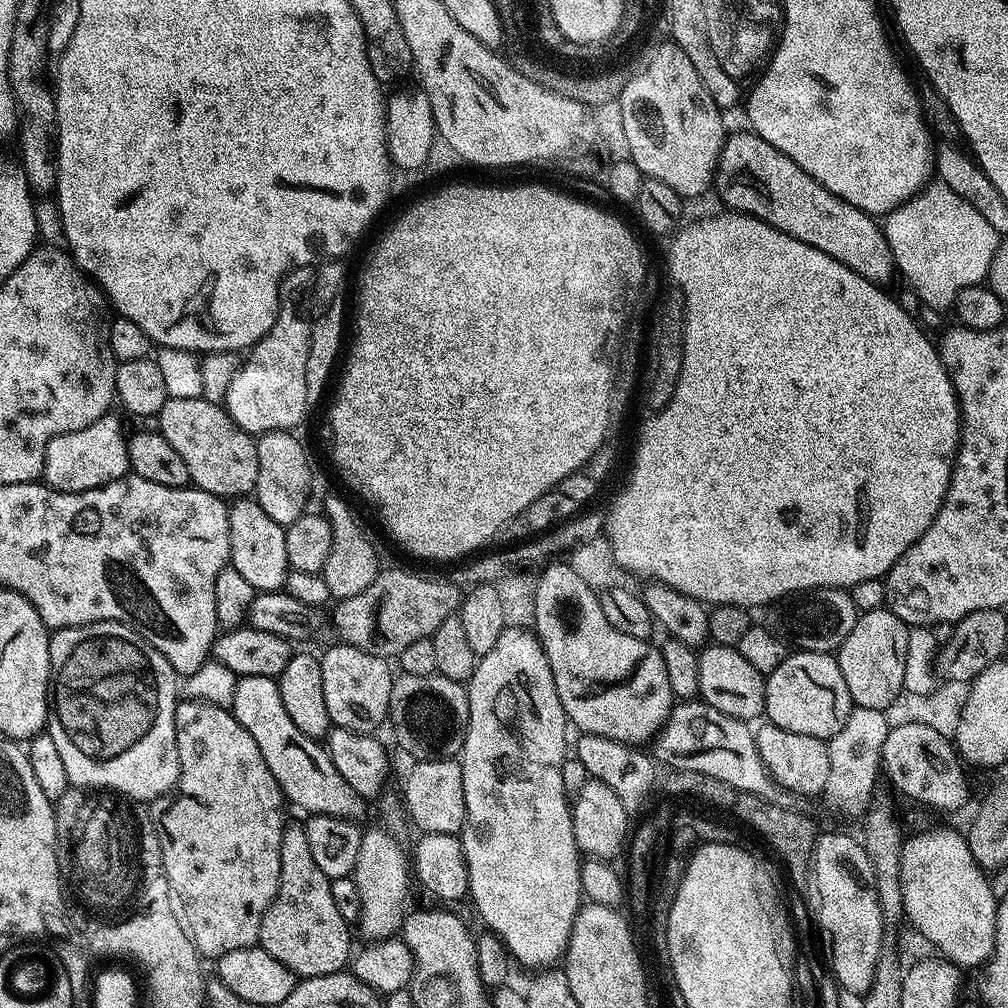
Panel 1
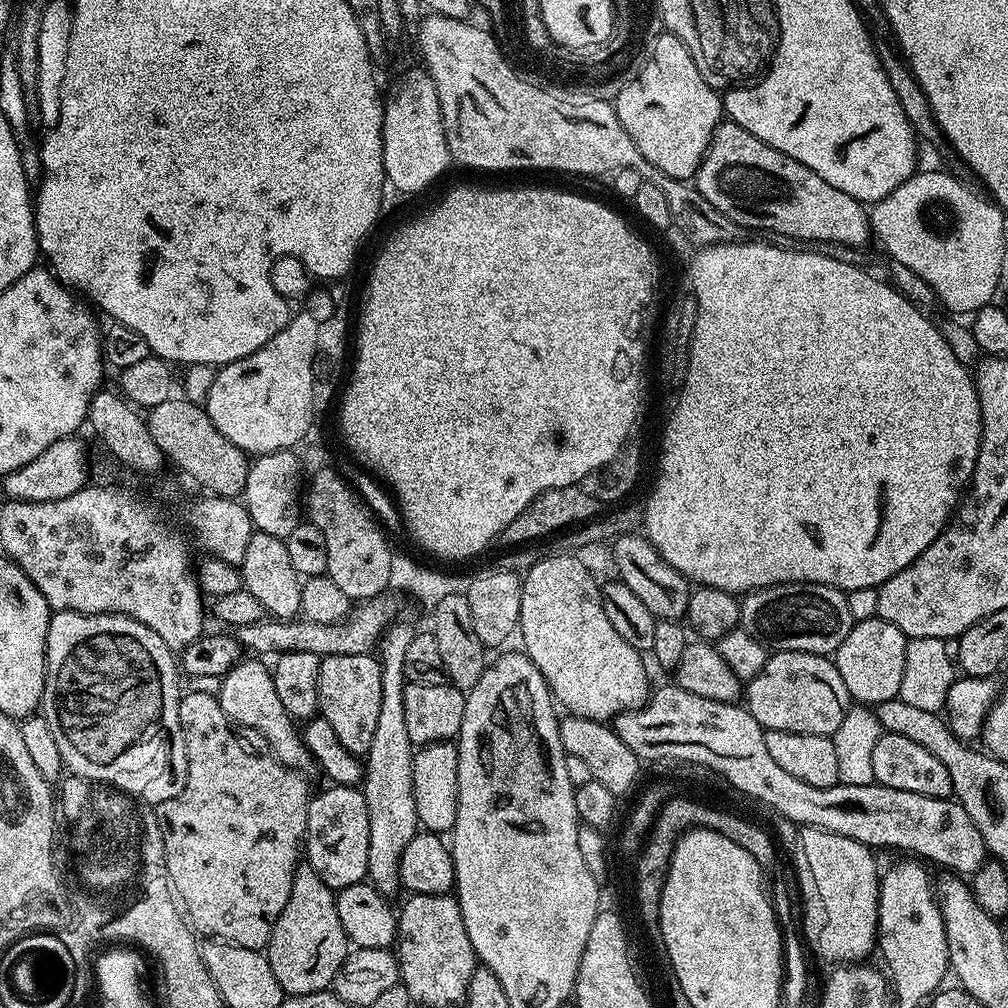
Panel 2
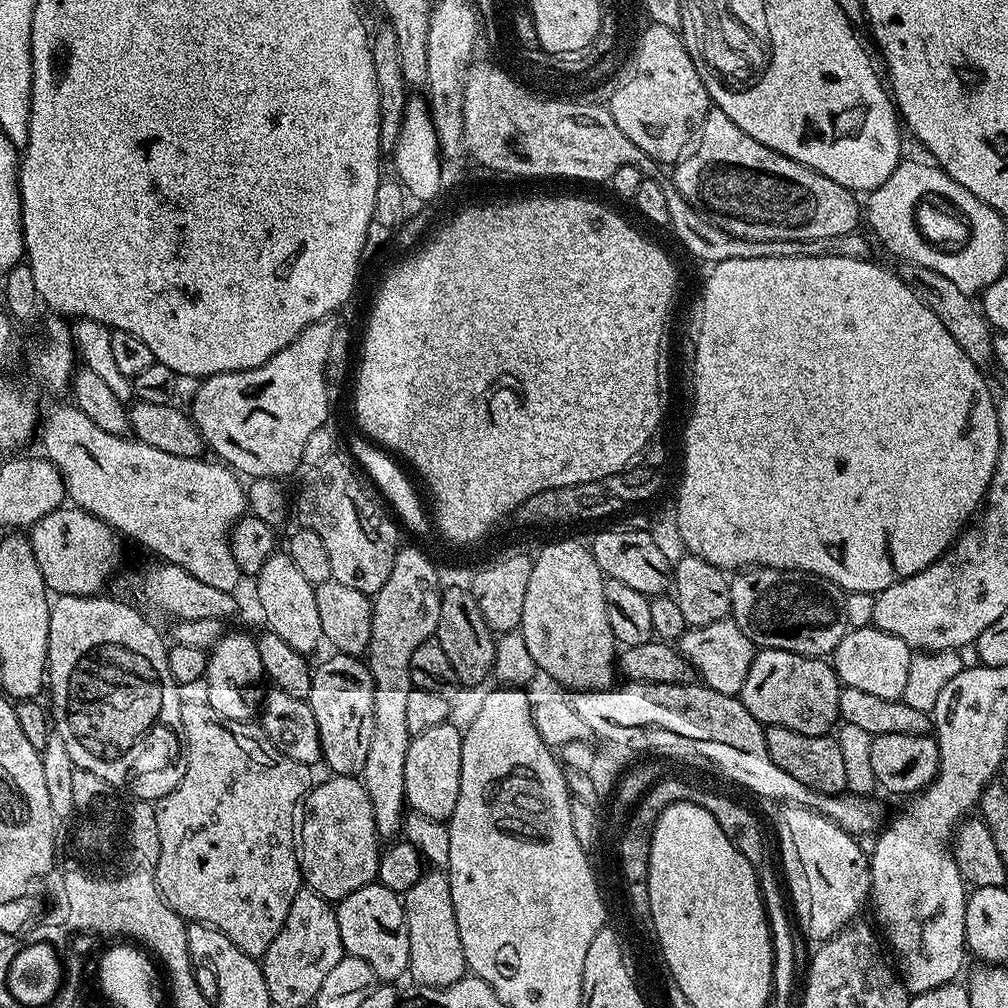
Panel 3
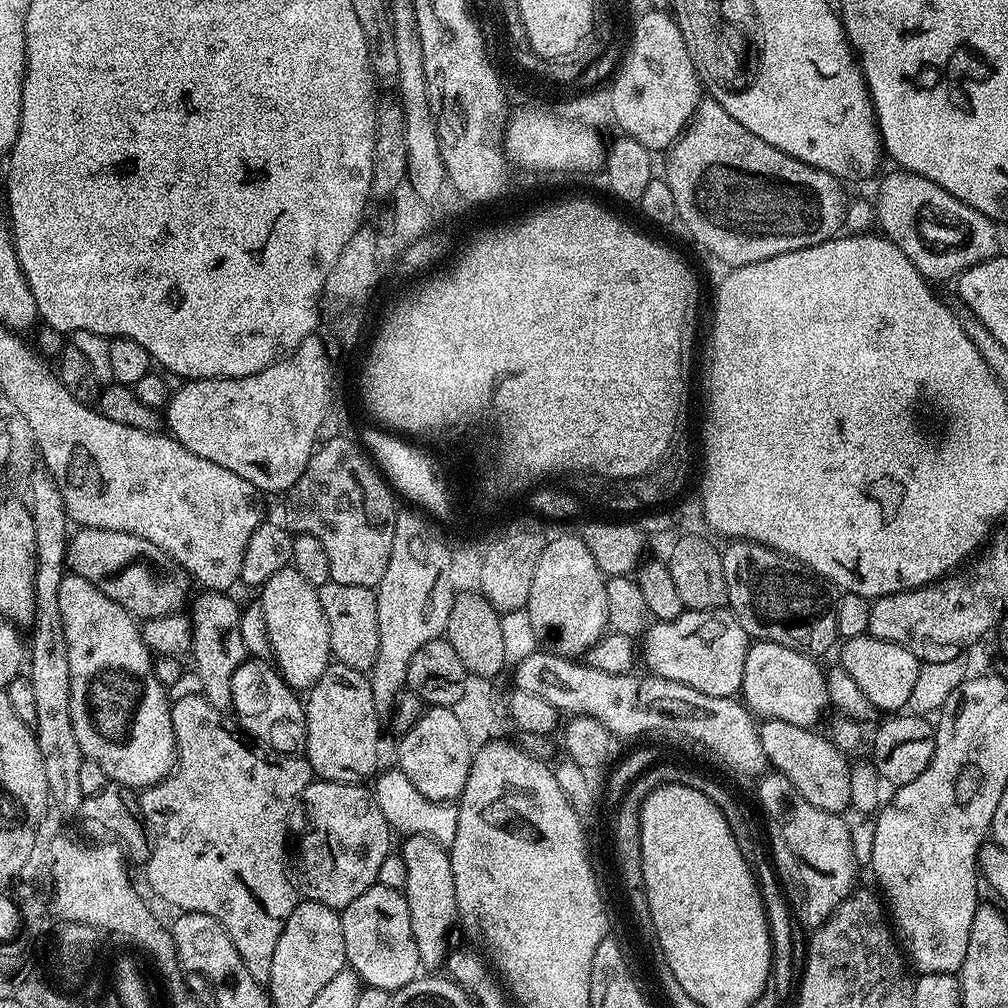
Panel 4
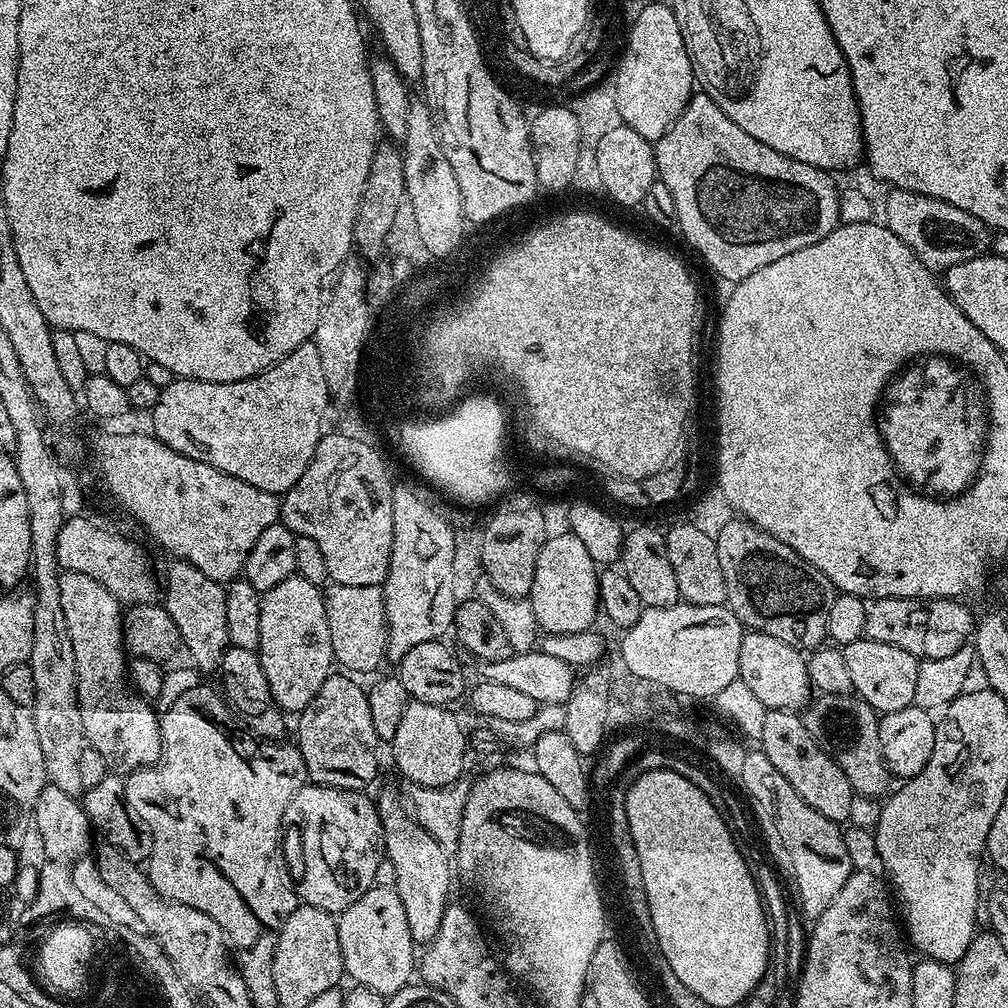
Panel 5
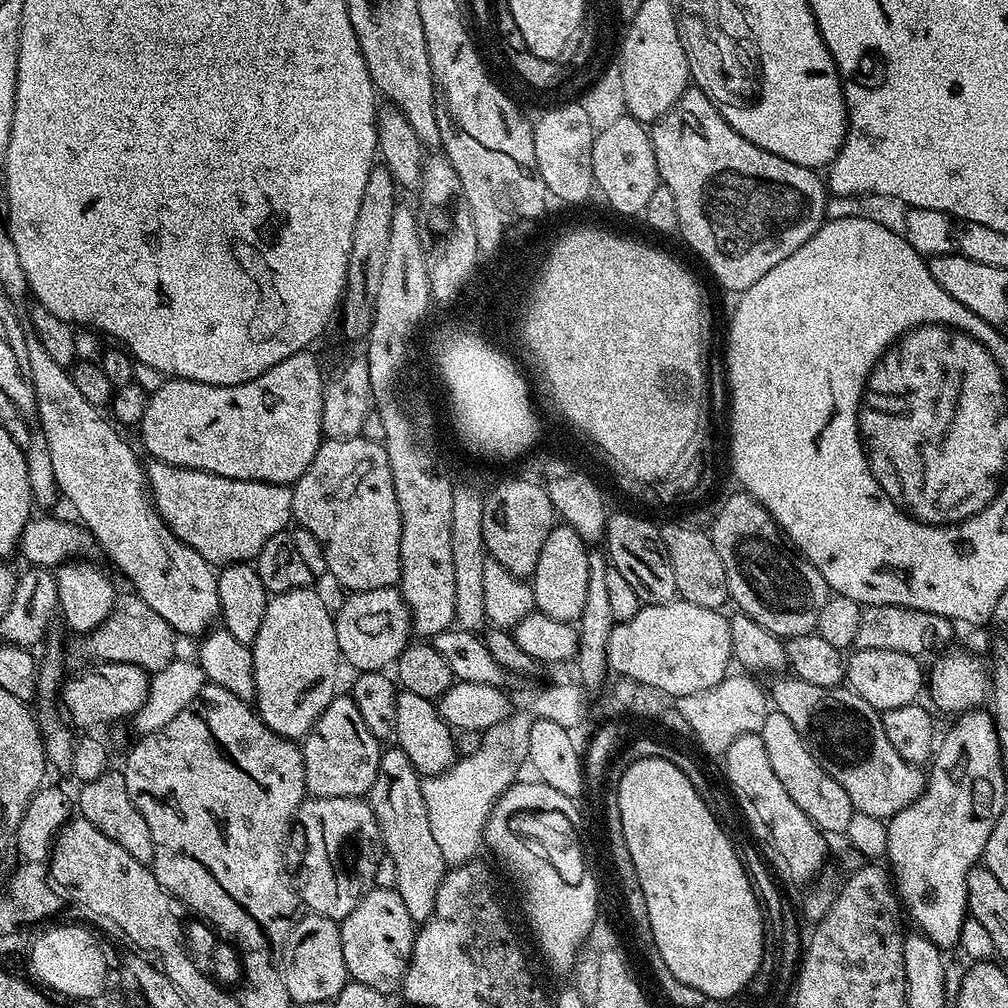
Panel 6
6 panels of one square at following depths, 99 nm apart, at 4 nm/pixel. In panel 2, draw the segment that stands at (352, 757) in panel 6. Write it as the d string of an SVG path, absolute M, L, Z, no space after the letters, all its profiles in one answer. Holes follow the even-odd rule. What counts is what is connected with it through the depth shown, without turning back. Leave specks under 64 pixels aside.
M338 654L337 656L325 656L320 661L320 673L318 674L318 694L320 695L319 715L330 722L334 734L338 734L338 742L346 746L354 755L363 757L370 746L370 738L374 738L374 725L378 723L378 710L382 706L382 670L379 659L369 654Z

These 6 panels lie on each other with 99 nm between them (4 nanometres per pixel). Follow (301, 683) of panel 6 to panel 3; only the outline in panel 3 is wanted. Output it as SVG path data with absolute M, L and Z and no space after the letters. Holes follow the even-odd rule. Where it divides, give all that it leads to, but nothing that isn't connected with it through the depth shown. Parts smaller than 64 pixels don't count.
M277 550L262 566L254 578L256 584L256 600L264 611L267 627L286 646L305 654L312 654L319 644L322 644L322 622L318 619L318 606L314 603L315 587L306 582L306 577L295 568L294 562L283 551Z

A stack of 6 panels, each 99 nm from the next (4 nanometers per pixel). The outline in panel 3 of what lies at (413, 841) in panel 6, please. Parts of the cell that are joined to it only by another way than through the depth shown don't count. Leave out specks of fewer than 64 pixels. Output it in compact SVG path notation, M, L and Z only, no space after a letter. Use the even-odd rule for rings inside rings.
M425 870L410 886L410 890L403 893L404 913L406 914L406 930L410 934L410 962L408 972L416 979L420 986L435 986L445 988L447 984L458 982L466 974L462 938L458 938L458 918L454 918L454 898L450 898L450 882L447 871Z

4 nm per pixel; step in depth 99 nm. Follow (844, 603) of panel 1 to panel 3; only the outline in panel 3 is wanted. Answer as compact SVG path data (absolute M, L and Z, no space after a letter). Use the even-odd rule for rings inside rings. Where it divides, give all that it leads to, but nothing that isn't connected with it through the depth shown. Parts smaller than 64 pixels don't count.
M749 566L730 580L731 619L757 649L777 648L803 656L827 657L849 632L845 591L809 572Z

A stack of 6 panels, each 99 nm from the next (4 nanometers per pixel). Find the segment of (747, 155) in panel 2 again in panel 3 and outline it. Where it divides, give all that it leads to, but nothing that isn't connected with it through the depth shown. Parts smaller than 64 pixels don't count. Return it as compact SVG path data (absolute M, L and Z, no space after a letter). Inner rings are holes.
M715 106L709 107L694 147L675 165L674 171L670 179L679 192L707 209L720 227L738 240L830 238L834 234L857 231L859 224L856 223L862 220L862 204L856 201L859 200L857 193L846 186L838 186L838 182L830 182L826 174L818 174L818 170L794 162L794 158L786 158L786 154L778 154L778 150L770 150L770 146L762 146L762 142L750 138L746 130L738 130L738 126Z

